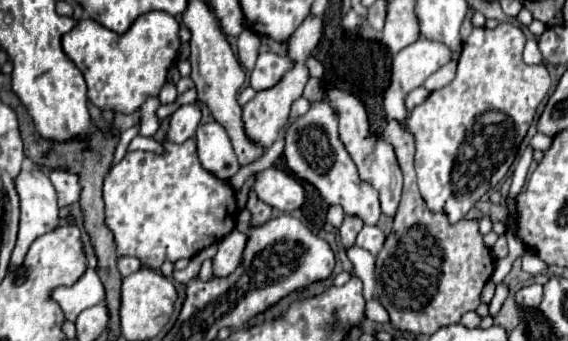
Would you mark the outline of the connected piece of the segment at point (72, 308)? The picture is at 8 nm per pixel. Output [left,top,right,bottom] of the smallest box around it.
[51,267,105,321]

